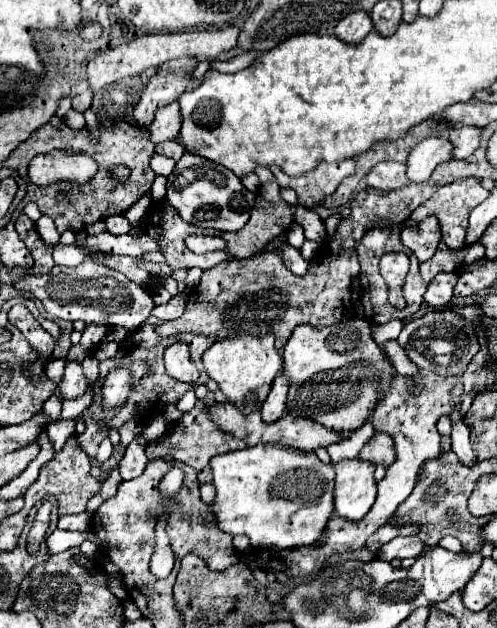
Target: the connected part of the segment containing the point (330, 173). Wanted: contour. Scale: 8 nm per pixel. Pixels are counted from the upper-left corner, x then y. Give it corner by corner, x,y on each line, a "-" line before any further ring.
344,160
340,164
322,162
314,172
304,174
300,178
288,178
282,170
278,170
274,166
270,166
270,170
274,172
274,176
282,188
295,190
299,203
305,204
312,199
320,200
326,195
333,194
344,178
348,178
356,172
356,162
354,160

